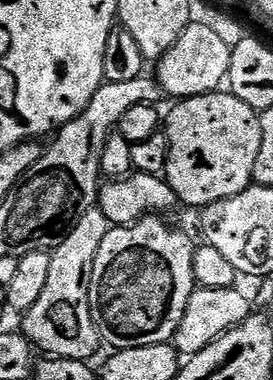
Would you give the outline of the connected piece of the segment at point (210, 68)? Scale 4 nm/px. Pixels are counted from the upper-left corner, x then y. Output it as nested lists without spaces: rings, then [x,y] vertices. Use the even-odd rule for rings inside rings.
[[[189,23],[186,31],[178,35],[178,43],[170,47],[155,62],[154,78],[160,85],[161,94],[168,93],[172,99],[183,99],[186,97],[201,97],[207,93],[215,93],[228,80],[230,71],[230,59],[232,58],[232,47],[225,40],[221,40],[218,32],[210,31],[210,28]]]

